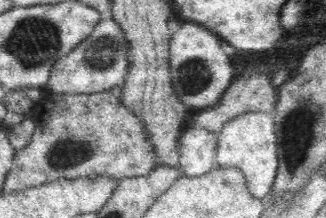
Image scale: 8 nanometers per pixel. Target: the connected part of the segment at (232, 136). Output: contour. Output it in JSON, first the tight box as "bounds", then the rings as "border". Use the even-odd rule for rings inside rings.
{"bounds":[216,112,277,198],"border":[[[247,112],[233,118],[218,132],[216,164],[221,168],[234,166],[243,172],[249,192],[255,198],[265,198],[277,176],[277,138],[272,113]]]}

